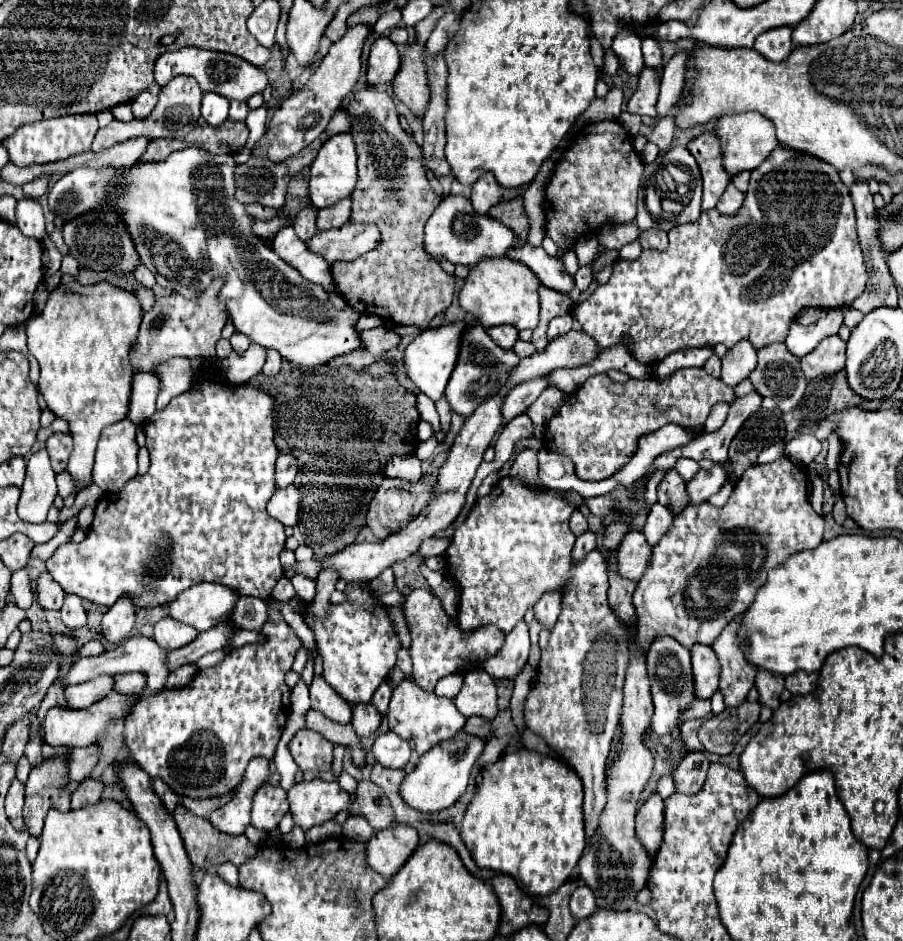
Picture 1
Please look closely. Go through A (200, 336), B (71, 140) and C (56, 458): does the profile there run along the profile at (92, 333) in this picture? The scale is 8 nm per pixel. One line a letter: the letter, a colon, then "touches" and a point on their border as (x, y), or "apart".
A: touches (134, 344)
B: apart
C: touches (71, 450)

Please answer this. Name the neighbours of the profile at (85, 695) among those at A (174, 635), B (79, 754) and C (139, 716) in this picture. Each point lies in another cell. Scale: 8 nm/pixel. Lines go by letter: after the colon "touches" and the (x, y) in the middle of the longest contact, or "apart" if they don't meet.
A: apart
B: apart
C: apart

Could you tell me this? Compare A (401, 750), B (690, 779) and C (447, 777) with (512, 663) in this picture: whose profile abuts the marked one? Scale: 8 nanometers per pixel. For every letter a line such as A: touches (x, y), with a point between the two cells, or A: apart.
A: apart
B: apart
C: apart

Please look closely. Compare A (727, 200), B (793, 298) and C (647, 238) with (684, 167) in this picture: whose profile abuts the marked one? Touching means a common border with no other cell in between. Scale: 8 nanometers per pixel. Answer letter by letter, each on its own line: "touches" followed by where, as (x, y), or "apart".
A: apart
B: touches (685, 223)
C: touches (656, 228)

